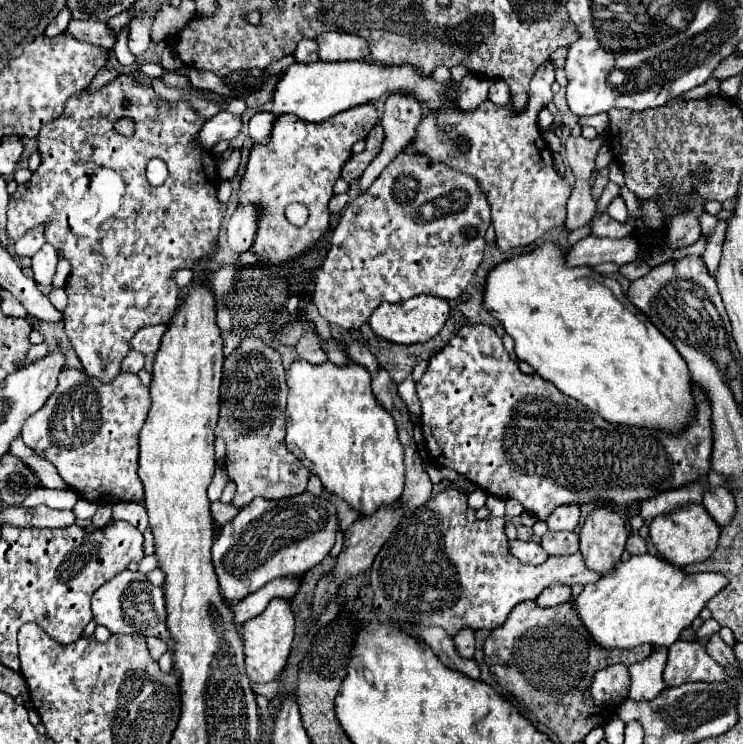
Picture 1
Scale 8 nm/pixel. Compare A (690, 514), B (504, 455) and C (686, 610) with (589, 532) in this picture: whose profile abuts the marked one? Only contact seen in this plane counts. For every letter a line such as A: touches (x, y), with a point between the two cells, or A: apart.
A: apart
B: touches (604, 504)
C: touches (612, 570)

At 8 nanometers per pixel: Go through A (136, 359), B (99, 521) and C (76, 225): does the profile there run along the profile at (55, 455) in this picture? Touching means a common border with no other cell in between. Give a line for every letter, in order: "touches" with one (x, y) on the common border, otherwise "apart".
A: touches (129, 371)
B: touches (105, 503)
C: touches (99, 378)

